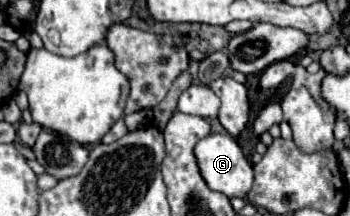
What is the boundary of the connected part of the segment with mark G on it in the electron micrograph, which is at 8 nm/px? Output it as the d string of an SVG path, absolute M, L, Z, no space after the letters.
M210 133L208 137L204 137L196 143L194 153L196 153L196 159L198 159L200 173L202 173L204 181L208 183L208 187L212 191L220 191L228 197L246 197L246 193L250 191L250 187L254 183L252 165L248 163L242 149L238 147L238 143L230 135Z

